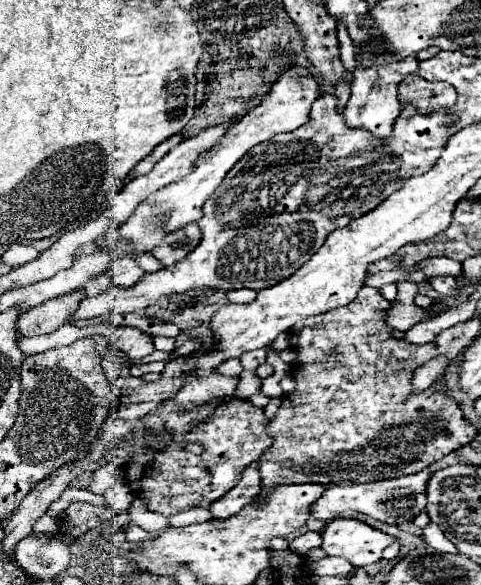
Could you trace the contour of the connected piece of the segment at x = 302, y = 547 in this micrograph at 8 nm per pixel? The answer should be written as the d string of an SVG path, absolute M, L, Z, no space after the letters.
M307 531L303 535L299 535L297 539L293 539L289 543L289 549L299 553L299 555L305 555L309 549L313 547L319 547L321 545L321 533L315 533L315 531Z

